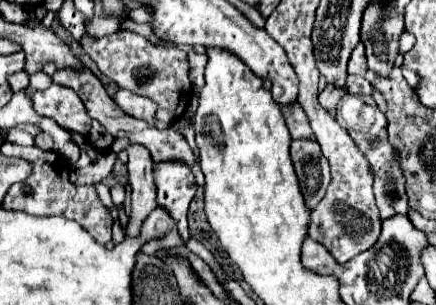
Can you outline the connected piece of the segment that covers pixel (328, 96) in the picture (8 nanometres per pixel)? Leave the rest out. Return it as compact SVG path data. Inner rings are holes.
M329 83L329 85L321 91L321 95L319 95L319 103L321 103L327 111L331 111L345 93L347 93L347 87L333 87L333 85Z

